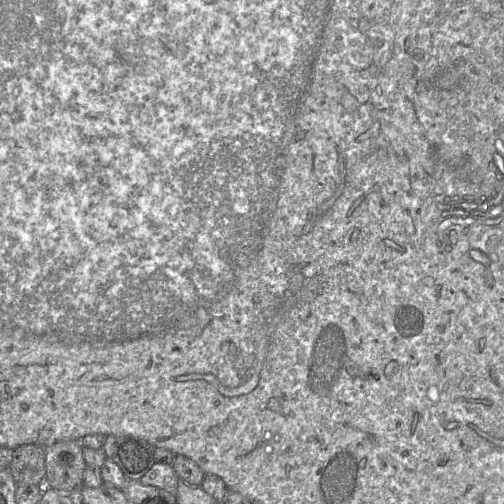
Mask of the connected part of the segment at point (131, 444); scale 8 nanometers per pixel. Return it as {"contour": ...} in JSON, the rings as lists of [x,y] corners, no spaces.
{"contour":[[[108,435],[102,449],[106,457],[120,467],[127,480],[139,481],[156,463],[155,447],[132,436]]]}

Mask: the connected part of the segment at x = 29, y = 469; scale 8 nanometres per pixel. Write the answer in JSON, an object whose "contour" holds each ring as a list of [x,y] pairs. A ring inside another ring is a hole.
{"contour":[[[27,444],[15,448],[9,470],[17,486],[44,485],[45,458],[45,448],[42,446]]]}

